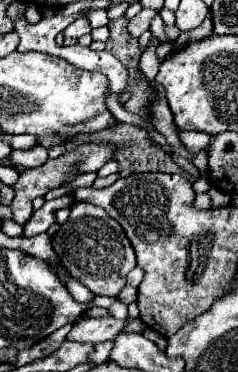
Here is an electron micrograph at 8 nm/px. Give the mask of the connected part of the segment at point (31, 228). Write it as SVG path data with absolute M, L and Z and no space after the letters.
M61 196L55 200L47 200L25 224L25 236L37 236L41 232L47 232L51 224L55 224L55 214L61 208L69 208L73 204L73 196Z

